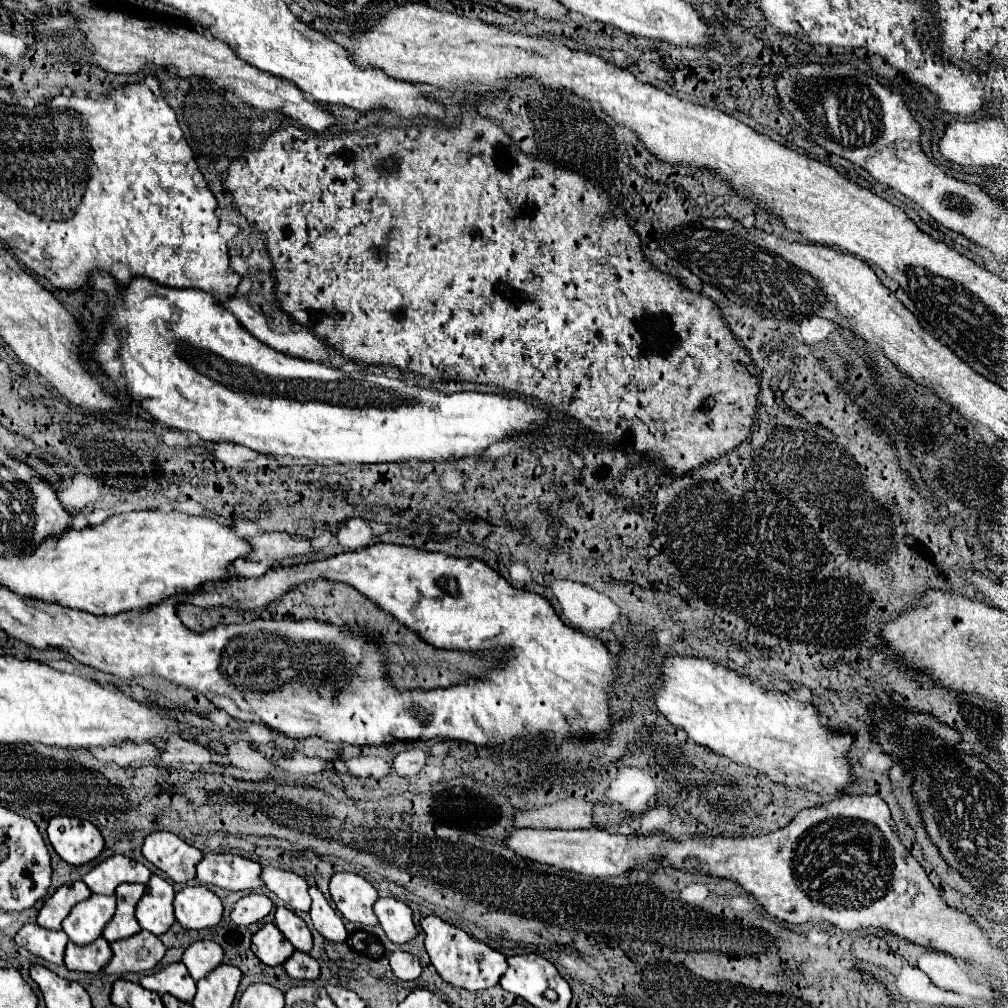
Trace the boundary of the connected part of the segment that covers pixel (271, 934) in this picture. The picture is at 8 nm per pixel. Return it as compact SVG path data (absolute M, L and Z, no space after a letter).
M265 924L253 936L251 950L267 966L279 966L295 952L293 944L279 932L275 924Z

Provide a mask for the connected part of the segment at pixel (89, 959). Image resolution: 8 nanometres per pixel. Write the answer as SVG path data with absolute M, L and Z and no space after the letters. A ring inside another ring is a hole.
M105 938L97 940L89 946L77 946L73 942L67 944L65 950L65 966L77 972L99 972L111 960L113 952Z

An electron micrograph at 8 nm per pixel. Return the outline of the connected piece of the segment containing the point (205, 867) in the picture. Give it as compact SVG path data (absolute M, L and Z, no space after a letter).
M207 854L197 864L197 880L223 890L255 890L261 882L261 866L233 854Z

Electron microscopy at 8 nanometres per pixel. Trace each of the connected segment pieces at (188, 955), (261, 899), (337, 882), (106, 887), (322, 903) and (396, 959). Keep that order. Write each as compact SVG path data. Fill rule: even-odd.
M211 940L195 942L183 954L183 964L187 966L187 970L195 982L205 978L221 962L223 962L223 948Z
M247 894L235 904L235 908L231 912L231 920L237 926L249 926L249 924L263 920L271 910L273 910L273 902L267 896Z
M339 872L331 878L329 892L337 910L357 924L379 924L373 904L377 902L377 890L361 876L351 872Z
M117 854L117 856L103 860L91 872L87 872L83 882L89 886L91 892L111 896L115 892L115 888L123 882L147 884L149 878L151 878L151 872L141 862L135 862L127 856Z
M315 886L309 888L309 894L313 898L313 904L311 904L311 910L309 910L309 916L313 920L313 926L315 930L331 940L331 942L345 942L347 938L347 930L343 926L343 920L335 914L335 910L329 906L327 898L323 896L323 892Z
M401 950L389 956L389 964L399 980L417 980L423 972L419 958L415 958L409 952L401 952Z

